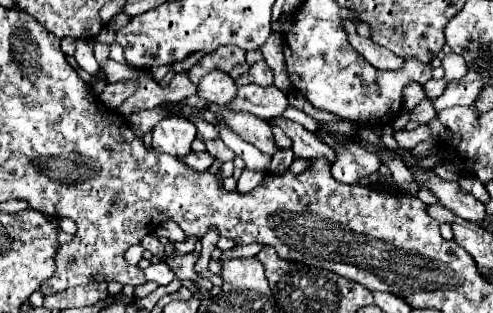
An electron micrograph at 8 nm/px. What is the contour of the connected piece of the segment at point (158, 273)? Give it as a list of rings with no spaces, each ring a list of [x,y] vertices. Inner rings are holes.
[[[157,262],[157,264],[151,264],[149,268],[145,268],[145,278],[149,282],[157,282],[161,286],[167,286],[169,282],[175,280],[175,274],[165,262]]]

